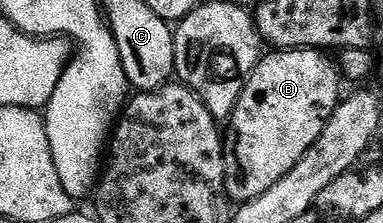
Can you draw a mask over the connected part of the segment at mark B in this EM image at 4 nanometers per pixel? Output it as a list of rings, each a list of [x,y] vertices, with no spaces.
[[[307,49],[305,51],[280,51],[275,50],[270,56],[259,58],[257,65],[254,67],[253,73],[246,79],[244,89],[240,93],[240,97],[234,106],[234,112],[231,113],[228,120],[228,126],[224,131],[224,150],[226,153],[226,194],[230,196],[235,204],[241,205],[248,203],[268,193],[268,189],[272,189],[272,185],[276,185],[276,181],[280,181],[280,177],[284,177],[296,165],[296,161],[300,161],[300,157],[304,157],[304,153],[312,145],[316,145],[316,141],[320,137],[320,133],[324,129],[326,122],[332,117],[332,113],[338,107],[340,102],[340,94],[338,95],[338,83],[340,84],[340,76],[337,66],[333,62],[330,63],[325,59],[323,52],[318,49]]]

